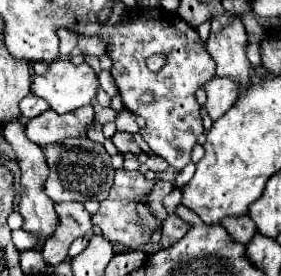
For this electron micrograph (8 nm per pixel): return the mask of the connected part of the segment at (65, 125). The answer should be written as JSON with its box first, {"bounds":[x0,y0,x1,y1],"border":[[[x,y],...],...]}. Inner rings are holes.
{"bounds":[25,106,93,146],"border":[[[81,106],[67,114],[57,114],[55,110],[45,110],[41,116],[27,120],[25,136],[43,146],[69,136],[87,136],[87,126],[93,122],[93,108]]]}

